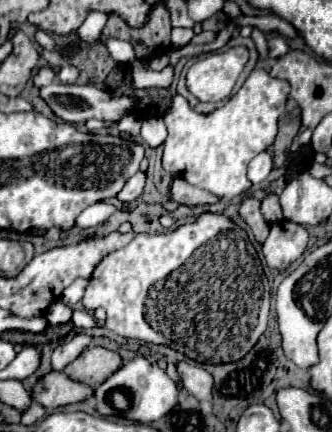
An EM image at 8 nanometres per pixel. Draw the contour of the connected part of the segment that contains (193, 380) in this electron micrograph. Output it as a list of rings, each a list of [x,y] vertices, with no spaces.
[[[182,361],[177,364],[177,372],[181,376],[183,386],[199,400],[211,400],[213,390],[213,374],[195,362]]]

